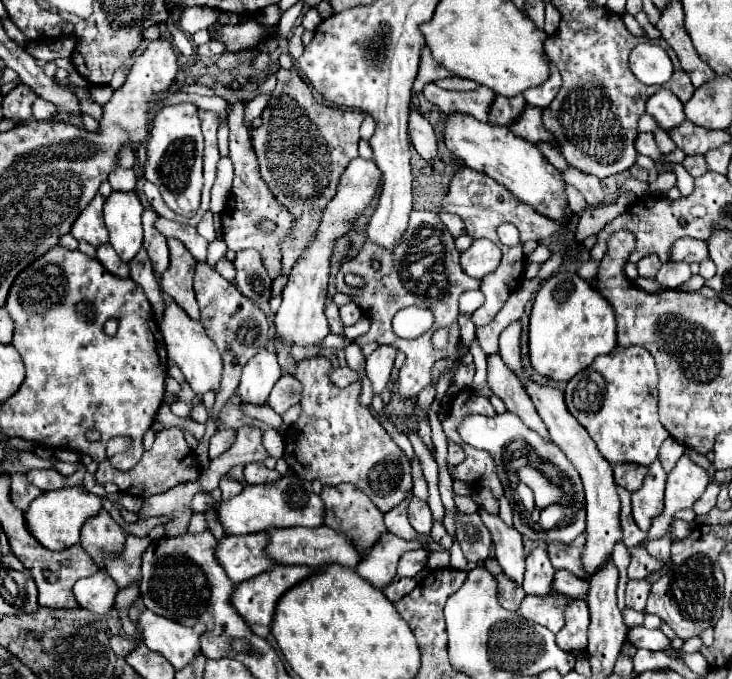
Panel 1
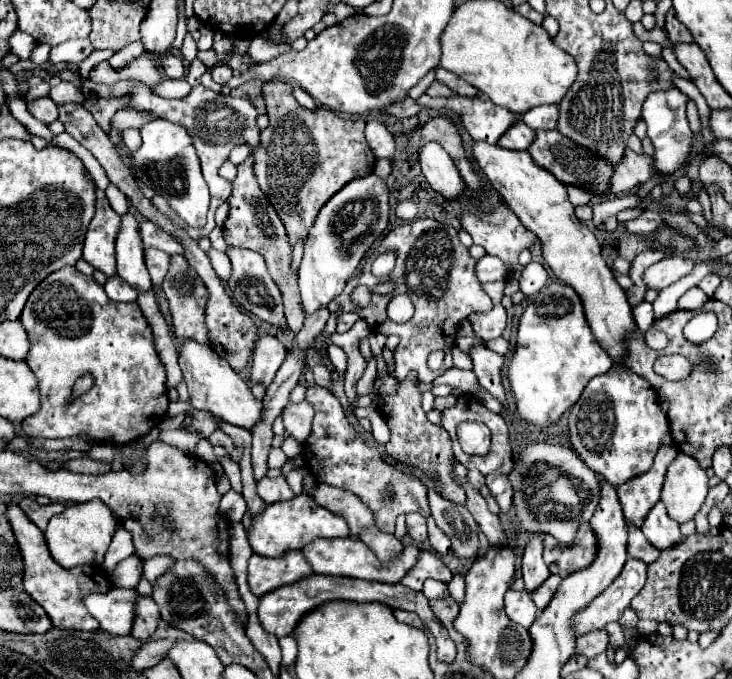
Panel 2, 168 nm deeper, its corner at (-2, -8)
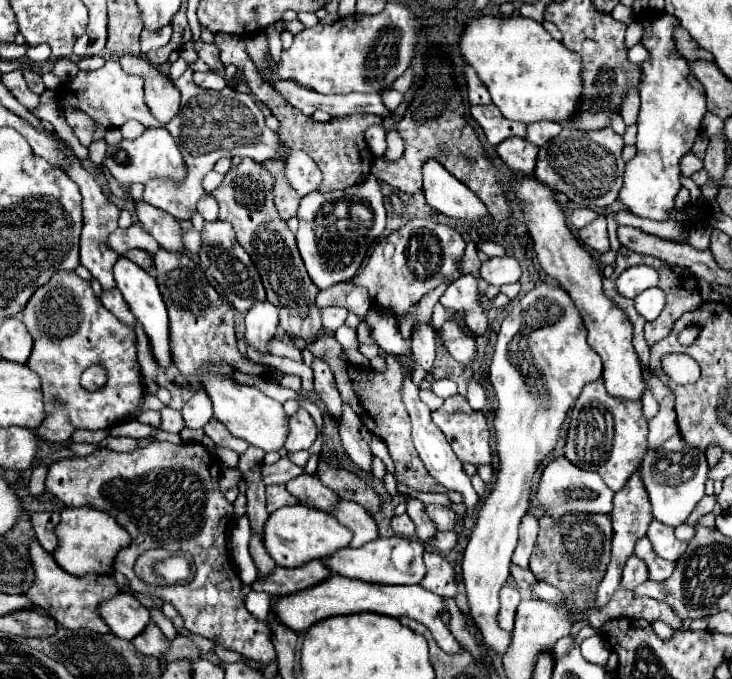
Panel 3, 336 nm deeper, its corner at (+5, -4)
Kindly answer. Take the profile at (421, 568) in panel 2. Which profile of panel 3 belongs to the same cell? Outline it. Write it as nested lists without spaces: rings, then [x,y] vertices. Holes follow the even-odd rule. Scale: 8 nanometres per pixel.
[[[425,551],[425,565],[427,565],[427,575],[421,581],[421,587],[441,597],[455,597],[457,581],[453,565],[435,551]]]

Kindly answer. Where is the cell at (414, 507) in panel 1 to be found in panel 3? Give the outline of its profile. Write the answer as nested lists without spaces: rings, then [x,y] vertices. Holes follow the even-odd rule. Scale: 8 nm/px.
[[[407,513],[402,515],[395,515],[391,519],[391,529],[395,531],[395,535],[401,535],[401,537],[415,537],[415,525]]]

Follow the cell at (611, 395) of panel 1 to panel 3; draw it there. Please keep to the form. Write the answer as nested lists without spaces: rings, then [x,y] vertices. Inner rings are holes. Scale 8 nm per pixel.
[[[597,379],[583,387],[571,409],[565,457],[581,469],[599,473],[613,491],[619,491],[639,469],[647,451],[647,431],[647,419],[643,417],[641,403],[625,403],[609,397],[603,379]]]

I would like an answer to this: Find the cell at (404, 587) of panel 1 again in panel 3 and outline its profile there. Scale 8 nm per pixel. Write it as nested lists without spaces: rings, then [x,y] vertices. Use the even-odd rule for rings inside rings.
[[[333,575],[327,581],[319,583],[317,587],[309,587],[295,595],[279,597],[279,601],[273,605],[273,611],[275,611],[277,619],[283,625],[291,627],[293,631],[307,631],[311,625],[315,625],[327,617],[349,615],[349,613],[379,613],[379,615],[387,615],[393,619],[411,617],[431,631],[431,635],[435,637],[435,641],[439,643],[439,647],[445,653],[453,655],[453,653],[465,649],[451,635],[447,623],[443,619],[439,619],[443,613],[447,613],[445,599],[439,595],[433,595],[431,591],[425,591],[421,585],[377,585],[377,583],[365,583],[359,579],[347,579],[341,575]]]

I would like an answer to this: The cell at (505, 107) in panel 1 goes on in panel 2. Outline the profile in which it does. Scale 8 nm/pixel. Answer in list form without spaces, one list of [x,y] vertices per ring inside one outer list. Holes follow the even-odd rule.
[[[518,117],[518,121],[500,137],[498,145],[520,151],[520,149],[528,149],[532,141],[534,141],[534,131],[526,123],[522,123],[522,117]]]

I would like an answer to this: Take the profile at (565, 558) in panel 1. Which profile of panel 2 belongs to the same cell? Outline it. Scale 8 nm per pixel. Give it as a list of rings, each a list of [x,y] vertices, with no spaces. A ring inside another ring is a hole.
[[[588,523],[580,525],[572,545],[560,545],[554,537],[546,535],[544,539],[544,561],[550,567],[550,573],[566,577],[578,569],[584,569],[592,563],[596,555],[596,537]]]

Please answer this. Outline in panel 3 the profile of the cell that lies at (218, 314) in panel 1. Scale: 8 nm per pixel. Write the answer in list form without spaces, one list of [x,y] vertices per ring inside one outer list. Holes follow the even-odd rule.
[[[137,203],[137,217],[141,221],[141,227],[155,237],[155,241],[169,251],[183,253],[181,245],[181,225],[175,217],[171,217],[165,211],[159,211],[151,207],[149,203]]]

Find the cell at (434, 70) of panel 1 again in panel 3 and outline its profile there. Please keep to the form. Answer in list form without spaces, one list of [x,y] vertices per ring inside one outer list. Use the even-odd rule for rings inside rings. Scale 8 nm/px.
[[[465,67],[465,79],[467,79],[467,89],[469,89],[471,105],[491,105],[489,91],[483,87],[479,75],[475,71],[471,71],[471,67]]]

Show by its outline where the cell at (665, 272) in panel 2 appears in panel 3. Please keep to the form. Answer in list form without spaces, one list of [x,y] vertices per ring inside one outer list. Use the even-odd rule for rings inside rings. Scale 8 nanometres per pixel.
[[[635,265],[625,269],[617,281],[615,281],[615,289],[619,295],[635,299],[639,293],[643,293],[649,287],[655,287],[659,281],[659,275],[653,267],[647,265]]]

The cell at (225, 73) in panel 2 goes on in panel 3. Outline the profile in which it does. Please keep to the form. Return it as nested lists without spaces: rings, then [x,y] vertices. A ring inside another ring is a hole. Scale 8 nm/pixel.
[[[207,71],[207,73],[195,73],[193,75],[193,81],[199,85],[199,87],[205,87],[205,89],[223,89],[227,83],[225,83],[225,77],[217,71]]]

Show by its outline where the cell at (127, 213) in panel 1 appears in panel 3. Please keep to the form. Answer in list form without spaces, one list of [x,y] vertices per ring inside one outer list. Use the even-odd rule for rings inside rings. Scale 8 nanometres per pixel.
[[[119,257],[119,261],[115,263],[113,271],[115,271],[117,289],[123,293],[125,303],[129,305],[131,313],[143,325],[143,331],[149,337],[153,359],[157,361],[157,365],[161,369],[167,369],[173,363],[173,357],[171,357],[171,351],[169,351],[169,317],[167,317],[167,307],[163,303],[163,297],[159,293],[159,287],[155,283],[155,279],[145,269],[137,267],[135,263],[131,263],[129,259],[123,259],[123,257]]]

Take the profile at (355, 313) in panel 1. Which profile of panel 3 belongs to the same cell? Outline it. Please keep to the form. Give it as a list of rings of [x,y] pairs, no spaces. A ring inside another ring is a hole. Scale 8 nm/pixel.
[[[325,307],[325,311],[321,311],[323,327],[329,333],[337,331],[345,323],[345,317],[347,317],[347,309],[343,309],[343,307]]]

